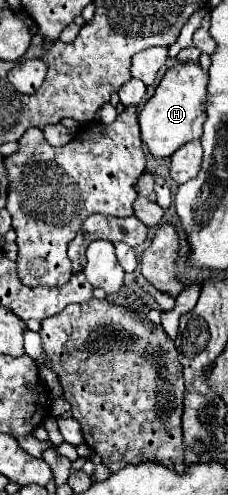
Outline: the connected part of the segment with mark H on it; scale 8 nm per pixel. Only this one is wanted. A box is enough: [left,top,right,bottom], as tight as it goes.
[139,64,209,160]

